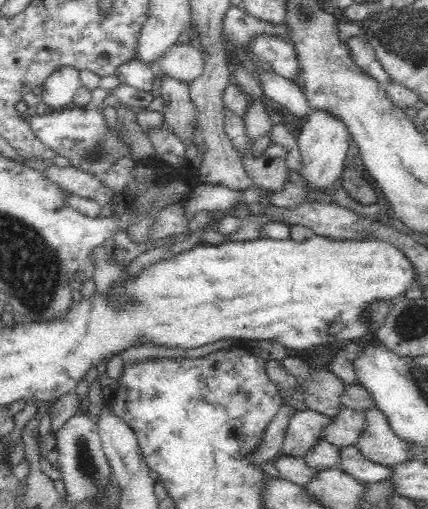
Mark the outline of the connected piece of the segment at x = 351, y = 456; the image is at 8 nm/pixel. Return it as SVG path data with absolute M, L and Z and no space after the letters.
M345 446L340 452L341 470L357 480L368 484L391 481L394 470L368 460L359 447Z

